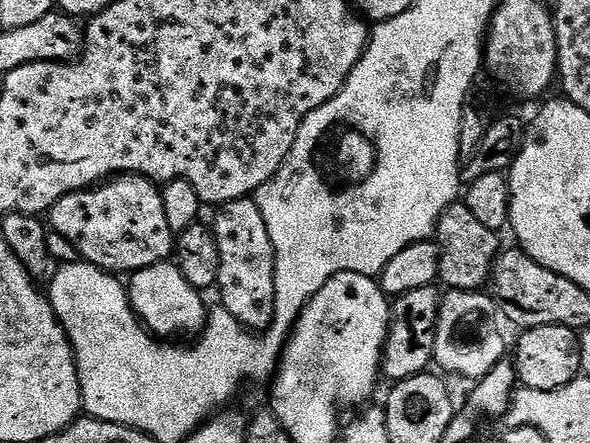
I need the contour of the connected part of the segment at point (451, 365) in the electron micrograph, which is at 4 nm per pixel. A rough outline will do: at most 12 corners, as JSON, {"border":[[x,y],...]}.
{"border":[[447,292],[433,364],[488,375],[508,353],[489,292]]}

